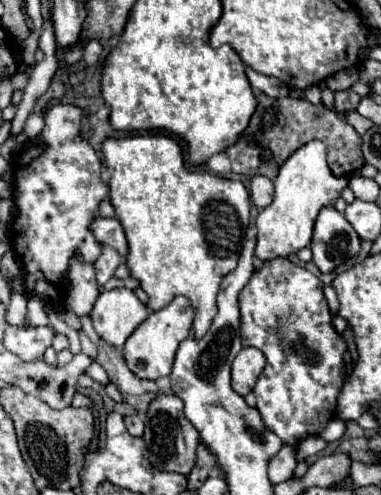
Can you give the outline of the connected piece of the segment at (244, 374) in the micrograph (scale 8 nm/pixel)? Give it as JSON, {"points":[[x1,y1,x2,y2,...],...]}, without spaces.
{"points":[[243,347,231,365,233,389,243,397,251,393,263,367,265,367,265,355,255,347]]}

